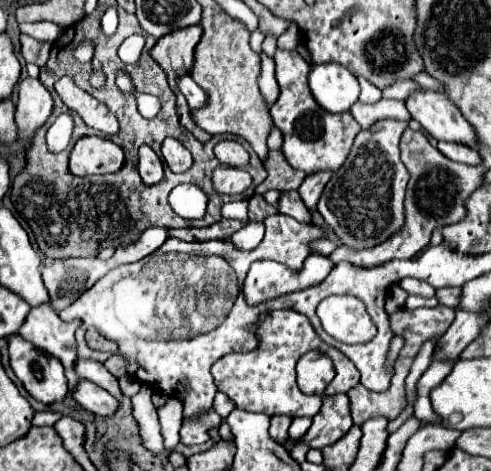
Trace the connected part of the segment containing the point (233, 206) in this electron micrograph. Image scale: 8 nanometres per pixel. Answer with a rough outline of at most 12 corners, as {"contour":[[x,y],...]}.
{"contour":[[248,201],[222,205],[222,217],[246,221]]}

